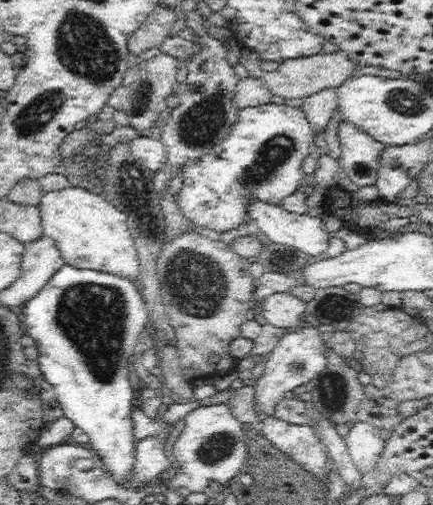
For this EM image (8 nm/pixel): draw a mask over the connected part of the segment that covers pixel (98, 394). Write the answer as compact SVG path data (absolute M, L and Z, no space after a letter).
M65 264L61 266L61 269L52 275L49 279L49 283L45 285L35 297L31 297L27 303L21 308L23 311L23 319L21 319L21 325L25 331L25 334L30 335L35 340L35 347L38 349L38 365L40 366L40 373L42 377L51 384L57 401L61 404L63 415L70 419L75 427L83 429L89 436L87 443L88 448L92 449L98 456L98 461L101 465L107 468L108 473L111 477L119 484L125 485L129 483L129 475L131 475L133 465L135 465L135 439L134 427L132 422L132 411L135 408L135 385L129 378L129 364L132 362L132 355L137 343L137 338L140 336L145 323L149 320L148 309L144 302L144 296L139 292L138 286L133 284L129 278L123 278L115 274L103 272L103 270L96 269L77 269L77 266Z

